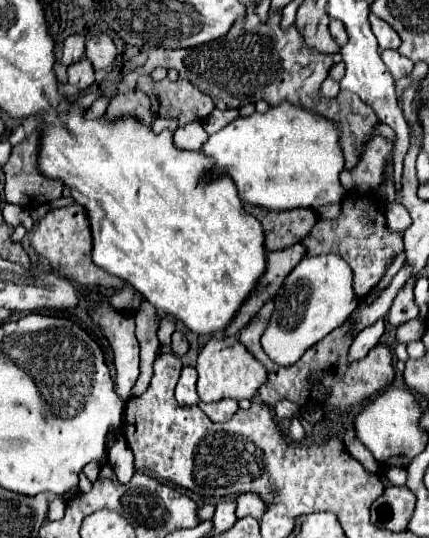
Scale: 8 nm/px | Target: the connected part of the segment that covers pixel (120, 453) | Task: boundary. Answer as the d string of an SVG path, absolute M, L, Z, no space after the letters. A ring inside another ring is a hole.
M118 441L118 443L110 449L108 457L110 457L110 465L112 465L112 469L114 469L116 477L118 477L118 481L120 481L120 483L128 483L128 481L132 479L134 471L136 471L136 469L134 469L134 459L132 459L130 447L128 447L124 441Z

